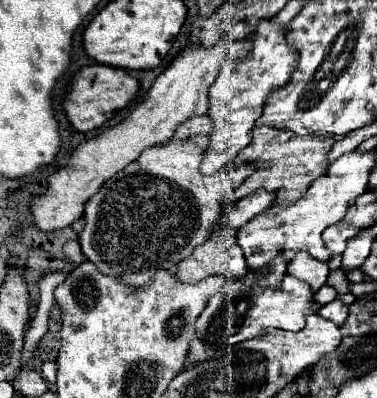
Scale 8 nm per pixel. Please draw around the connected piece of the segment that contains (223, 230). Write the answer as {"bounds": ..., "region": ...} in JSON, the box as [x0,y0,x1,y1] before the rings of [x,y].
{"bounds":[177,190,277,282],"region":[[[257,190],[245,198],[241,198],[235,206],[235,210],[227,212],[213,228],[213,234],[201,244],[197,246],[197,250],[193,250],[193,254],[189,258],[185,258],[185,262],[179,264],[179,270],[177,270],[177,276],[183,280],[183,282],[199,282],[207,276],[215,276],[215,274],[225,274],[229,282],[233,280],[239,280],[243,278],[249,268],[247,268],[247,262],[245,262],[245,256],[243,256],[243,250],[241,246],[237,246],[237,240],[235,240],[235,234],[237,230],[249,222],[253,216],[257,216],[259,212],[263,212],[265,208],[269,208],[277,198],[277,192],[267,192],[267,190]]]}

